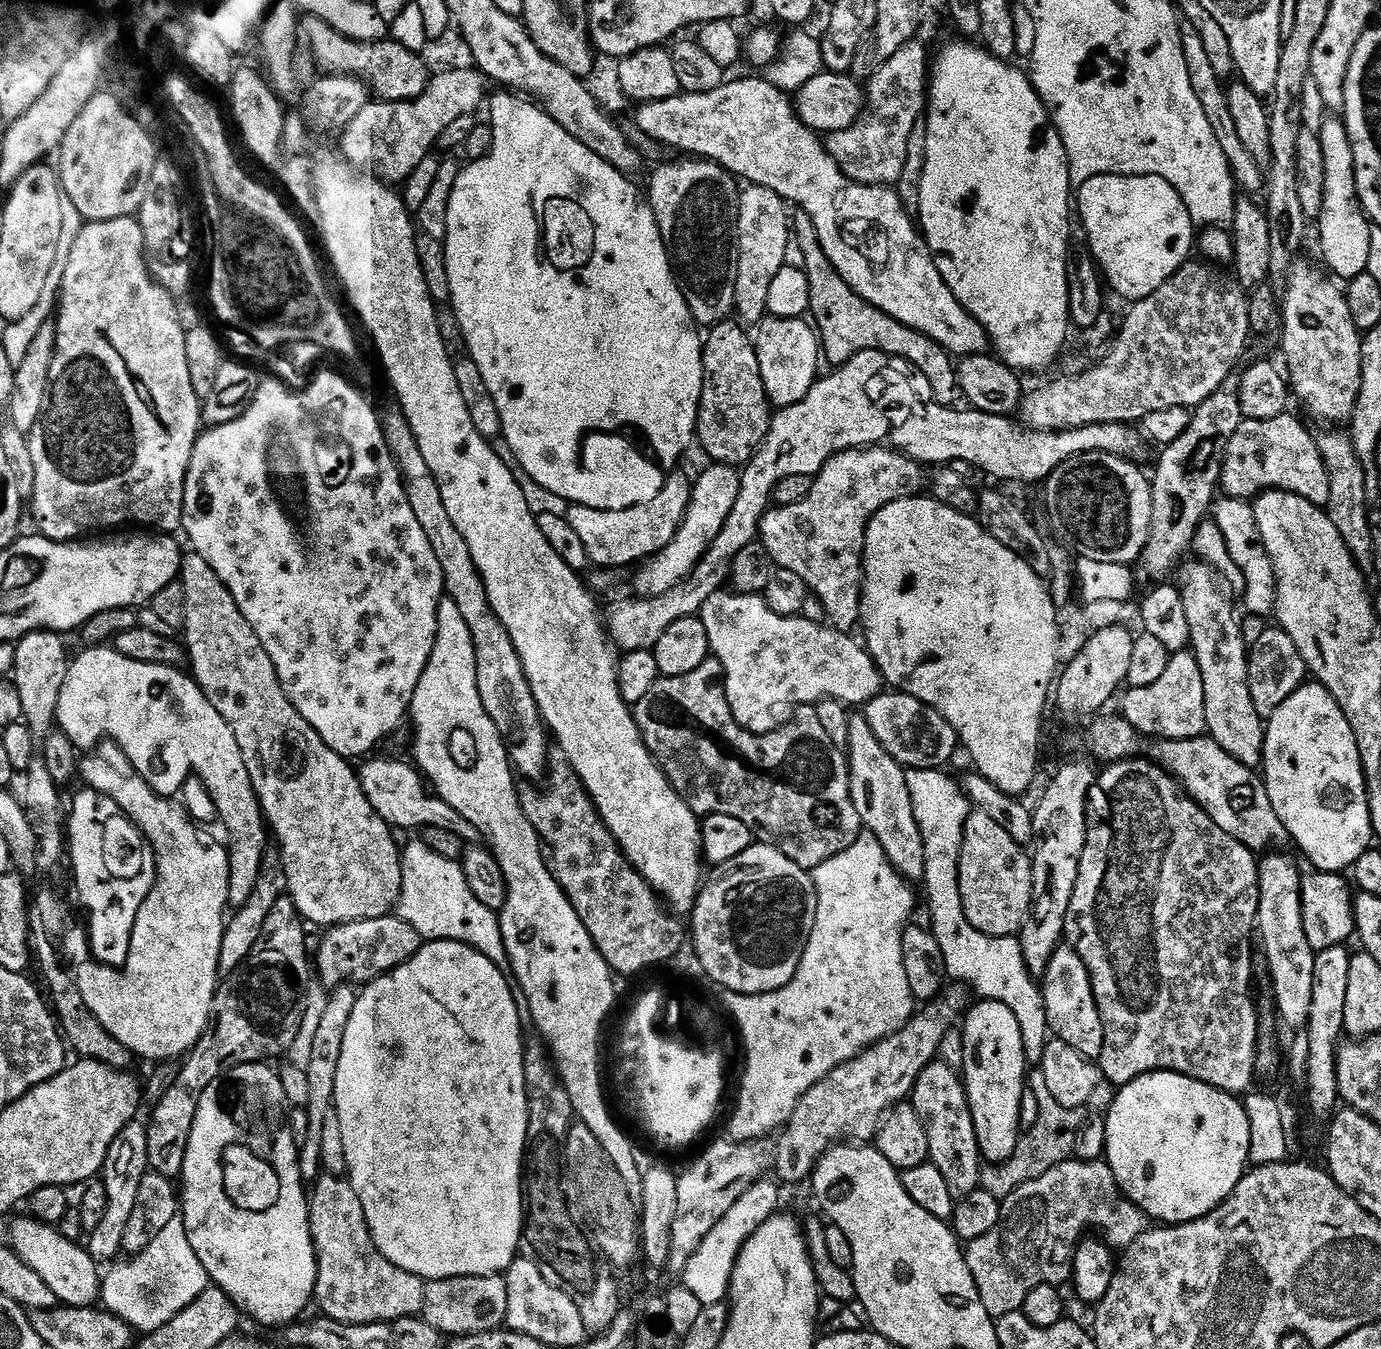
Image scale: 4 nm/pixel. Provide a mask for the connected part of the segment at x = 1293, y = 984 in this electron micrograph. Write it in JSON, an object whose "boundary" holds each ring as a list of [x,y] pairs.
{"boundary":[[[1267,856],[1259,861],[1258,940],[1264,943],[1264,956],[1268,959],[1268,976],[1272,979],[1272,996],[1276,999],[1275,1015],[1278,1020],[1280,1015],[1286,1027],[1304,1030],[1308,1027],[1310,1001],[1314,998],[1314,962],[1317,953],[1306,939],[1306,930],[1302,926],[1302,872],[1296,869],[1295,862],[1288,856]]]}

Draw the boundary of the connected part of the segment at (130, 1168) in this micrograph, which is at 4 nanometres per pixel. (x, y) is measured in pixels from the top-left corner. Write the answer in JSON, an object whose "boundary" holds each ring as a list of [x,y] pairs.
{"boundary":[[[137,1118],[130,1121],[110,1142],[110,1150],[106,1154],[106,1162],[102,1169],[102,1179],[106,1186],[106,1215],[102,1222],[98,1222],[98,1230],[87,1233],[86,1247],[88,1253],[98,1262],[112,1262],[124,1252],[124,1235],[126,1225],[130,1223],[130,1213],[134,1210],[134,1201],[138,1198],[138,1186],[142,1178],[149,1172],[148,1166],[148,1126],[143,1119]]]}

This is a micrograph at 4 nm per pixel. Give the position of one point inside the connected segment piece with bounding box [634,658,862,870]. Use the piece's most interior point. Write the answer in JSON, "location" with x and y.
{"location":[792,788]}

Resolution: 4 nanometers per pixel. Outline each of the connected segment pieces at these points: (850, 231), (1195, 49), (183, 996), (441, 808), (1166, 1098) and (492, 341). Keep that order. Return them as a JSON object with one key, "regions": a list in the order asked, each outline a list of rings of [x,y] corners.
{"regions":[[[[766,78],[760,80],[732,80],[720,84],[717,89],[706,94],[694,94],[693,92],[685,92],[666,98],[665,100],[649,100],[641,103],[640,108],[636,112],[636,125],[639,131],[645,132],[650,139],[655,140],[657,145],[673,148],[676,152],[685,152],[685,157],[699,158],[701,160],[710,160],[713,164],[721,164],[725,170],[731,172],[733,176],[741,181],[747,182],[749,185],[765,188],[766,190],[774,190],[774,194],[778,194],[789,205],[799,206],[806,214],[810,214],[810,222],[814,222],[814,230],[818,234],[818,242],[822,242],[822,250],[826,254],[826,258],[830,258],[830,262],[834,266],[834,270],[838,270],[838,274],[849,284],[859,296],[868,304],[874,305],[878,310],[882,310],[890,318],[894,318],[898,322],[902,322],[906,326],[910,326],[914,330],[918,330],[922,334],[926,334],[934,342],[938,342],[953,357],[963,358],[966,356],[982,356],[989,351],[990,341],[988,331],[982,327],[975,318],[972,317],[958,302],[958,298],[954,298],[954,294],[950,290],[950,286],[946,286],[946,282],[942,278],[942,274],[938,270],[935,258],[932,257],[931,250],[928,249],[928,243],[925,242],[923,235],[918,227],[917,221],[913,219],[910,213],[904,209],[900,196],[896,192],[895,187],[889,186],[879,188],[878,186],[866,186],[859,184],[844,176],[840,172],[840,167],[831,154],[828,153],[825,141],[821,139],[817,133],[811,132],[803,122],[796,117],[796,106],[793,97],[789,93],[783,92],[778,86],[774,86]]],[[[1184,26],[1180,28],[1180,36],[1186,58],[1186,71],[1190,74],[1190,86],[1194,86],[1194,94],[1198,94],[1198,102],[1202,102],[1202,114],[1206,114],[1206,122],[1210,122],[1210,130],[1214,130],[1214,138],[1218,138],[1218,146],[1222,146],[1222,154],[1226,154],[1226,162],[1230,166],[1233,178],[1236,179],[1237,189],[1244,194],[1263,193],[1266,188],[1265,169],[1254,158],[1250,158],[1250,152],[1242,146],[1242,140],[1238,138],[1238,129],[1234,127],[1234,118],[1230,115],[1225,85],[1206,55],[1206,48],[1202,46],[1200,35],[1195,28]]],[[[96,754],[85,755],[88,757],[79,761],[79,779],[84,779],[91,791],[114,798],[129,820],[140,829],[156,856],[156,881],[146,902],[142,902],[142,910],[138,910],[130,954],[123,968],[107,968],[105,964],[84,962],[75,969],[74,975],[78,990],[82,992],[82,1002],[86,1002],[90,1014],[94,1014],[94,1018],[98,1018],[98,1022],[102,1022],[102,1026],[106,1026],[110,1035],[118,1038],[118,1042],[122,1042],[133,1057],[140,1059],[141,1056],[151,1062],[172,1062],[178,1058],[175,1056],[183,1057],[191,1053],[192,1047],[210,1027],[212,1003],[220,976],[218,954],[222,950],[222,934],[230,908],[230,852],[225,845],[223,848],[214,837],[206,834],[205,829],[199,828],[179,803],[157,794],[127,763],[115,764],[104,756],[92,755]]],[[[372,758],[361,763],[364,765],[359,765],[358,775],[370,806],[374,806],[374,810],[389,826],[396,830],[437,828],[446,830],[446,834],[454,834],[459,840],[463,840],[465,845],[476,846],[481,843],[480,831],[472,823],[466,822],[466,818],[462,818],[462,814],[458,814],[454,806],[450,806],[443,798],[433,794],[425,777],[407,759],[406,761],[376,759]]],[[[1148,1072],[1144,1076],[1139,1076],[1134,1082],[1123,1085],[1120,1092],[1112,1100],[1112,1105],[1106,1111],[1106,1162],[1118,1182],[1124,1198],[1131,1204],[1136,1204],[1143,1210],[1144,1215],[1153,1221],[1164,1226],[1174,1224],[1188,1224],[1192,1220],[1202,1218],[1210,1214],[1223,1202],[1238,1186],[1238,1182],[1243,1178],[1250,1161],[1250,1122],[1246,1118],[1246,1110],[1243,1103],[1237,1097],[1228,1092],[1218,1090],[1214,1086],[1206,1086],[1194,1078],[1186,1078],[1177,1072]]],[[[500,90],[500,93],[491,100],[492,97],[487,101],[486,112],[488,108],[489,118],[487,117],[487,119],[490,121],[490,127],[494,134],[492,149],[486,158],[471,161],[467,165],[469,168],[465,167],[461,171],[458,182],[454,186],[454,194],[450,194],[450,210],[446,214],[446,226],[448,227],[446,234],[446,270],[450,274],[450,294],[452,295],[450,308],[456,313],[457,320],[461,323],[462,334],[467,344],[467,355],[478,366],[478,371],[482,373],[482,379],[490,390],[490,398],[494,398],[494,406],[498,406],[498,418],[502,418],[503,443],[510,446],[510,450],[518,458],[522,470],[526,470],[526,474],[530,474],[530,478],[534,478],[534,482],[538,482],[538,486],[550,490],[550,494],[558,494],[558,498],[567,500],[569,505],[581,504],[598,510],[626,510],[634,506],[648,504],[654,498],[658,498],[658,494],[664,488],[665,480],[670,474],[677,471],[682,454],[694,443],[696,419],[700,409],[700,395],[704,385],[702,336],[696,333],[698,325],[693,320],[684,301],[682,290],[676,281],[676,276],[672,273],[672,264],[668,260],[668,251],[662,242],[662,234],[658,230],[654,210],[642,195],[641,189],[639,192],[628,181],[631,179],[625,173],[620,172],[614,166],[610,166],[610,162],[598,158],[594,154],[594,150],[582,146],[582,142],[578,142],[578,138],[574,138],[562,126],[558,126],[558,122],[554,122],[554,118],[550,118],[539,104],[531,99],[521,98],[508,90]]]]}

